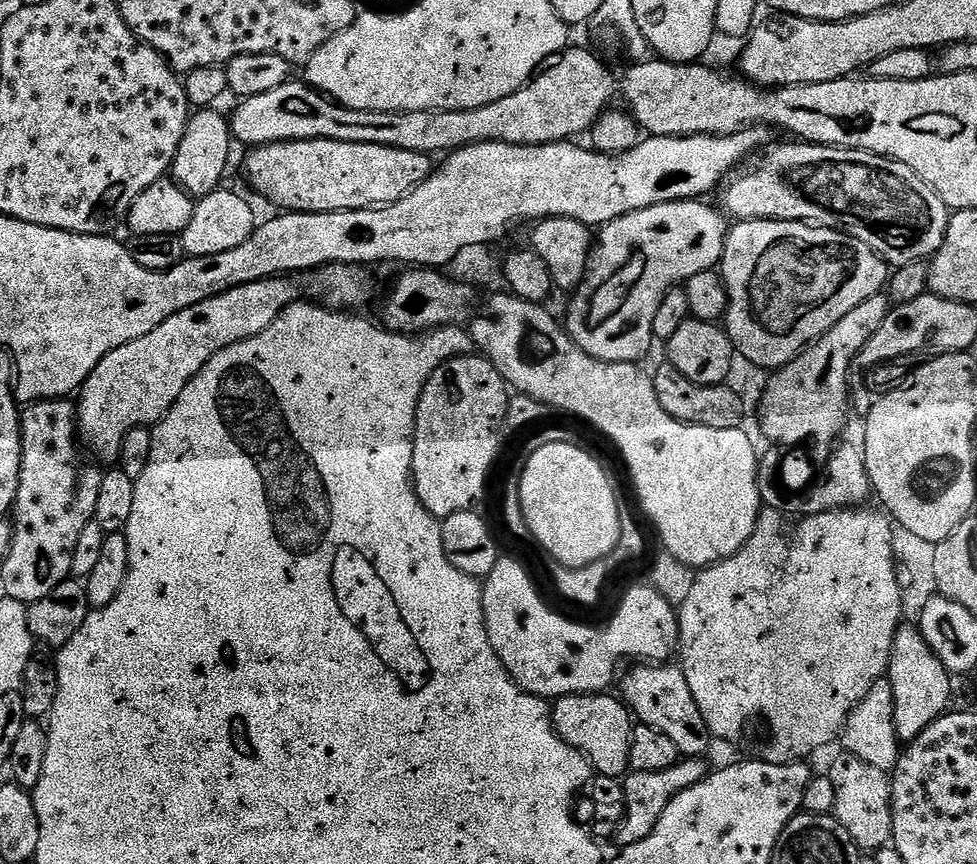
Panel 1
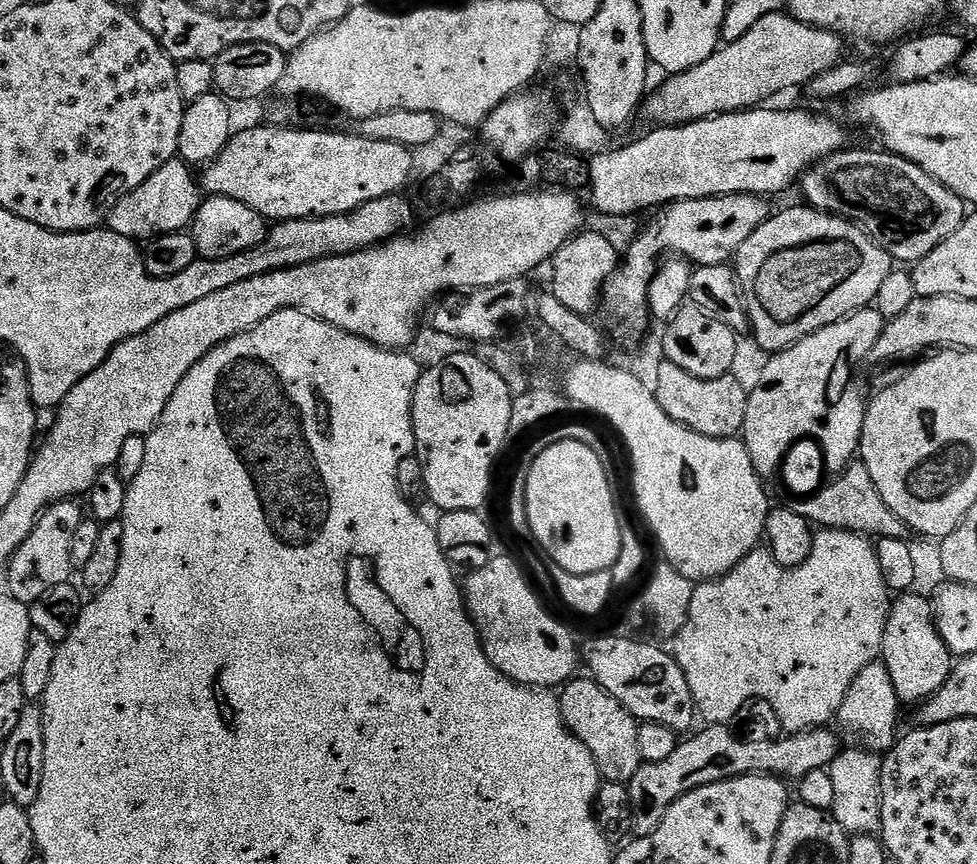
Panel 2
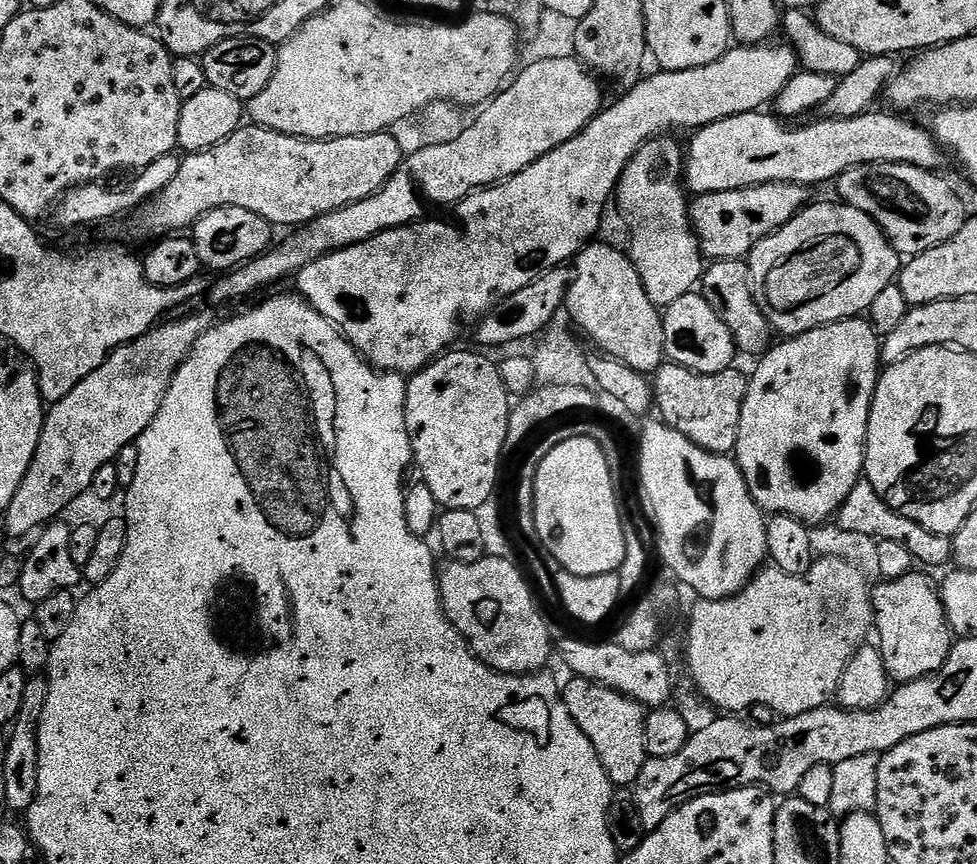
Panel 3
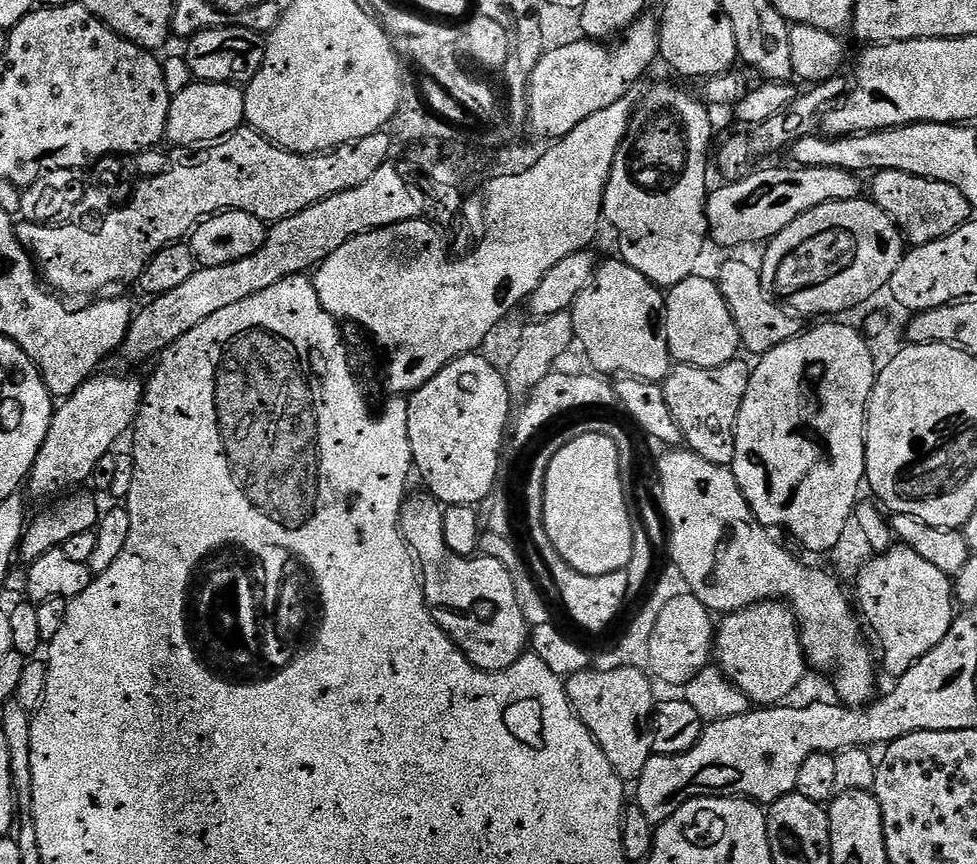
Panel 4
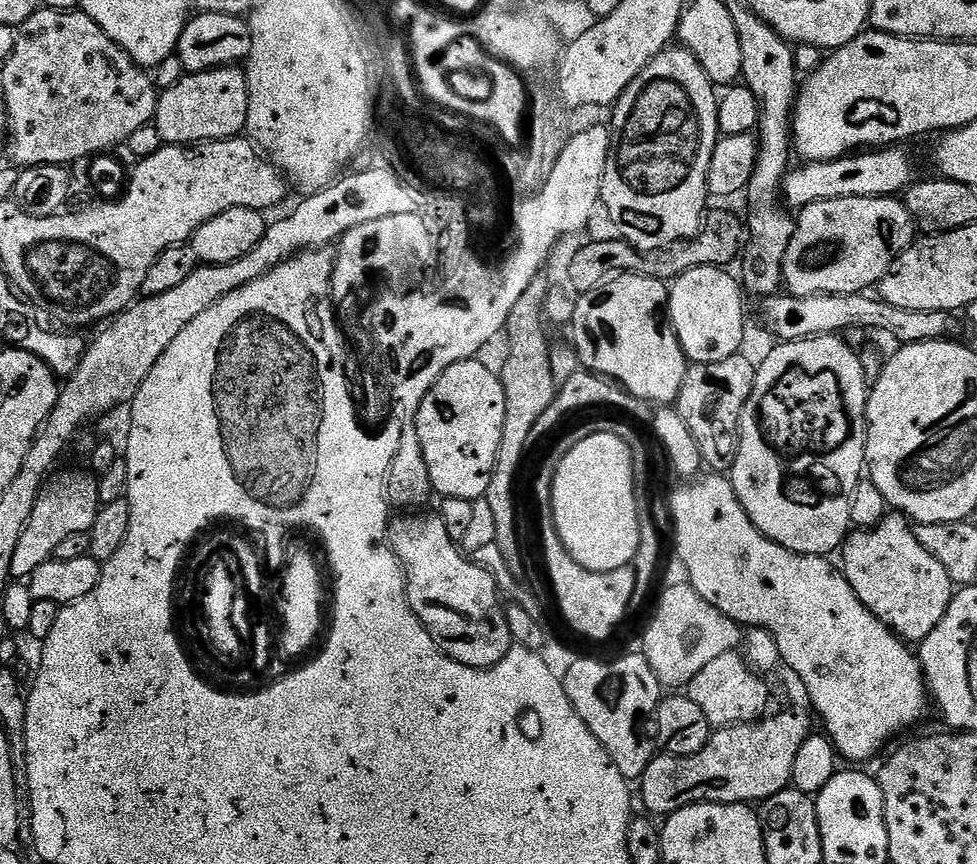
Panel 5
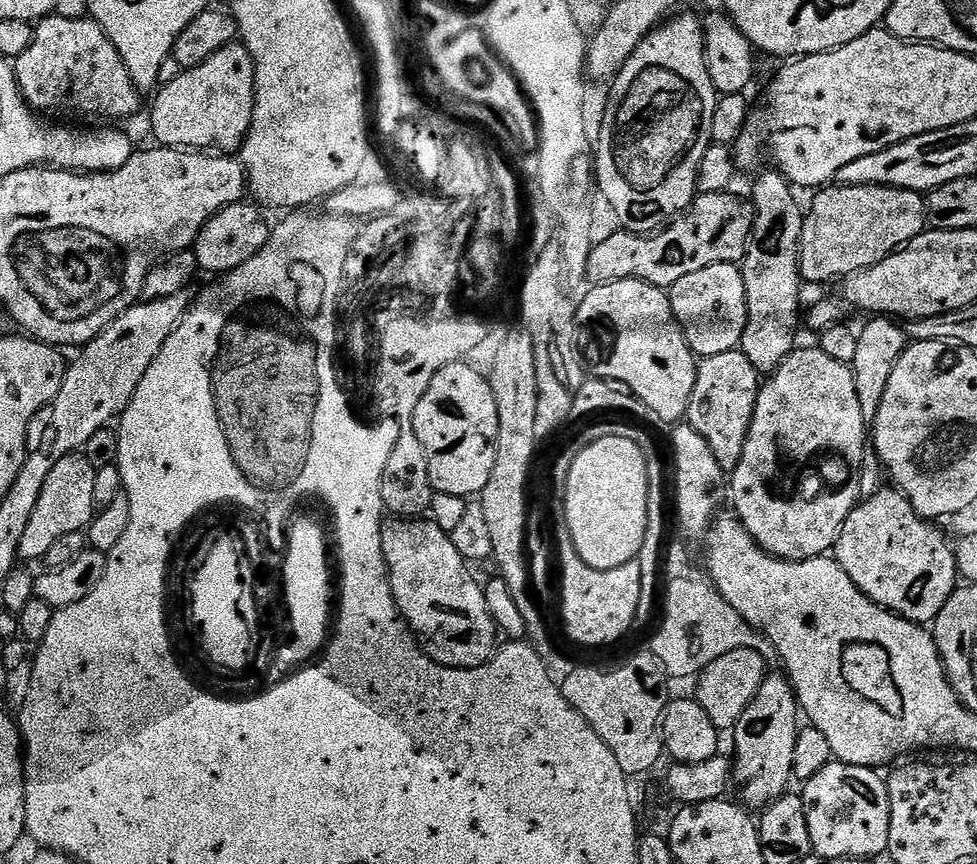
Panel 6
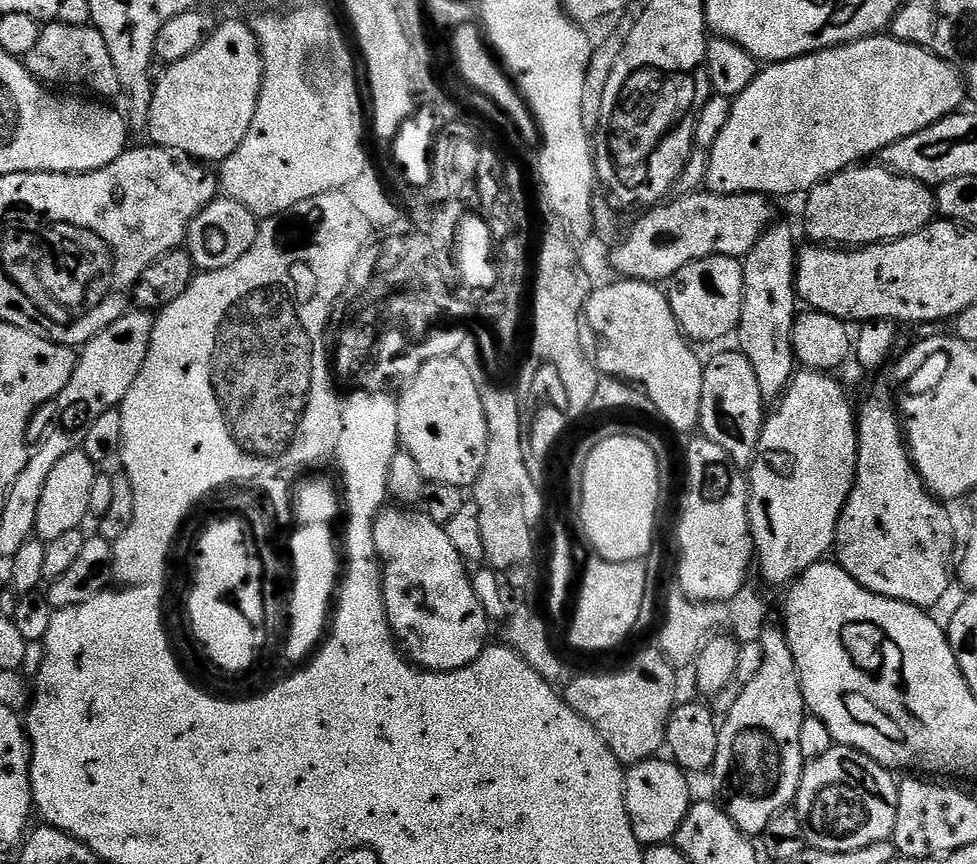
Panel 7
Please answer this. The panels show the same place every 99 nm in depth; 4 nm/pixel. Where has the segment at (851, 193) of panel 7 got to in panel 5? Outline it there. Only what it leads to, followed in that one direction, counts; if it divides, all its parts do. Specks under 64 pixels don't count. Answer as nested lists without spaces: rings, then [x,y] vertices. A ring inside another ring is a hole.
[[[867,196],[866,198],[834,198],[826,202],[814,202],[799,209],[795,217],[796,229],[790,238],[790,246],[786,246],[786,258],[782,262],[782,284],[789,296],[813,296],[814,294],[864,294],[875,289],[881,278],[890,270],[890,266],[902,255],[906,249],[914,243],[914,225],[910,210],[904,204],[903,199],[896,196]]]

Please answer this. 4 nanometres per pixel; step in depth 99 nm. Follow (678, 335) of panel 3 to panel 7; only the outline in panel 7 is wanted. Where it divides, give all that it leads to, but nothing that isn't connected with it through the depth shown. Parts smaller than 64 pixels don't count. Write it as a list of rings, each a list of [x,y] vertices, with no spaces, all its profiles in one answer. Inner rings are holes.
[[[711,256],[682,266],[666,288],[680,330],[689,341],[720,340],[737,331],[744,301],[744,266],[735,256]]]

